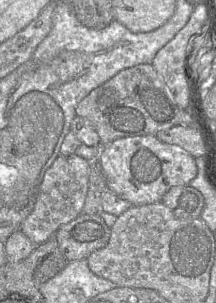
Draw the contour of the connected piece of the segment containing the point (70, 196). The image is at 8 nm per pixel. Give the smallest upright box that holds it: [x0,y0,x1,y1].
[21,154,90,245]

